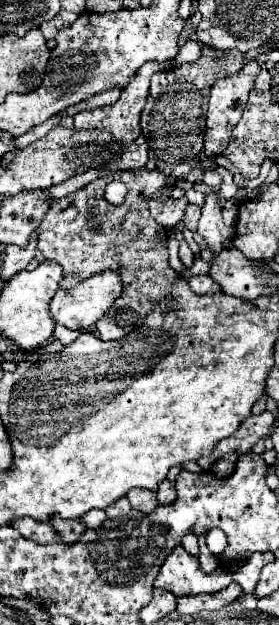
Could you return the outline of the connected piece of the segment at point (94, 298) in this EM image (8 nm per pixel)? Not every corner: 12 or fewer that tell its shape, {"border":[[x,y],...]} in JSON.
{"border":[[116,270],[58,290],[52,316],[88,330],[122,292]]}

